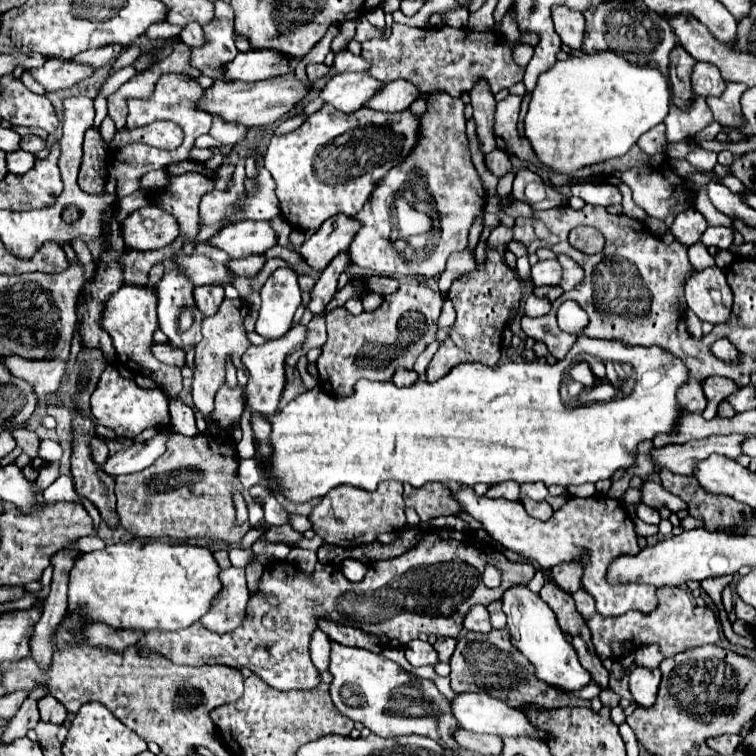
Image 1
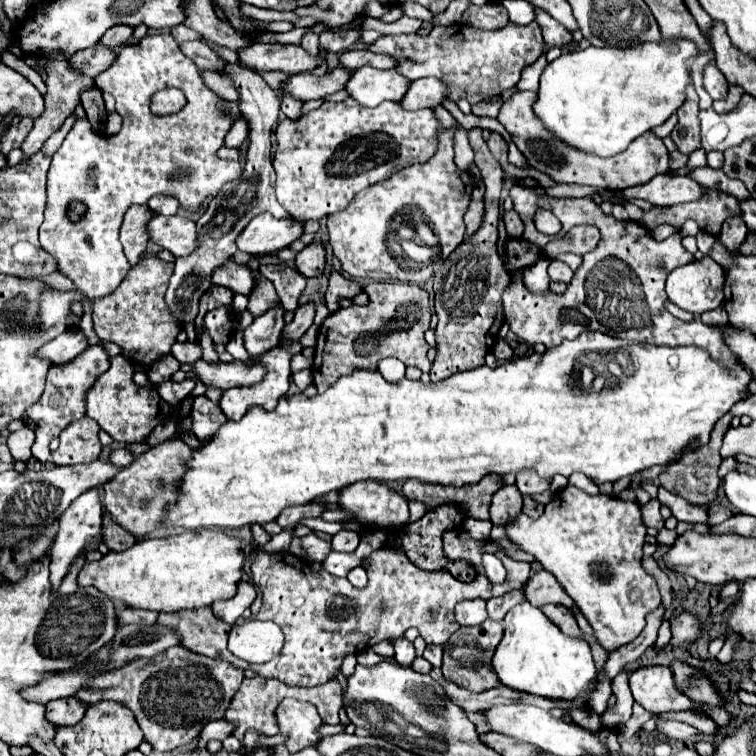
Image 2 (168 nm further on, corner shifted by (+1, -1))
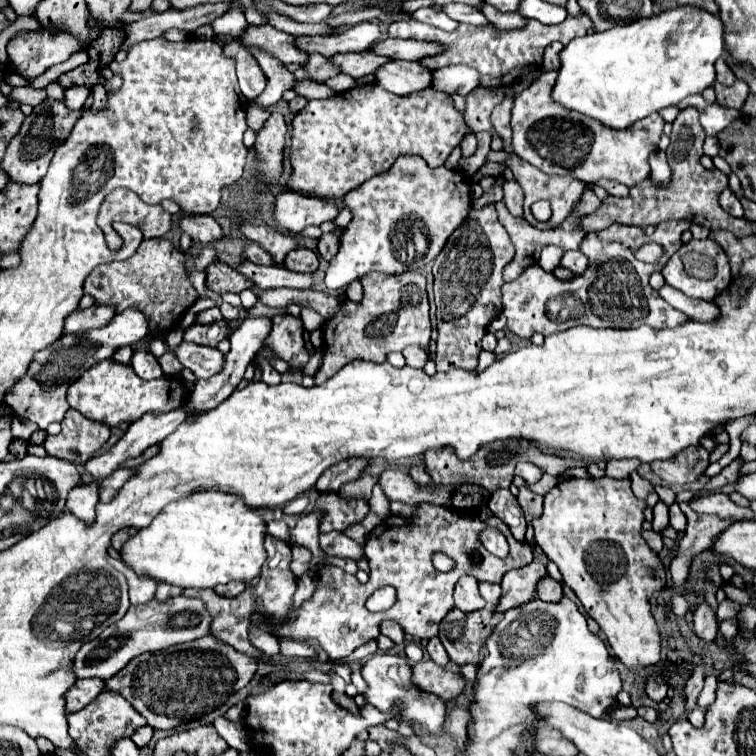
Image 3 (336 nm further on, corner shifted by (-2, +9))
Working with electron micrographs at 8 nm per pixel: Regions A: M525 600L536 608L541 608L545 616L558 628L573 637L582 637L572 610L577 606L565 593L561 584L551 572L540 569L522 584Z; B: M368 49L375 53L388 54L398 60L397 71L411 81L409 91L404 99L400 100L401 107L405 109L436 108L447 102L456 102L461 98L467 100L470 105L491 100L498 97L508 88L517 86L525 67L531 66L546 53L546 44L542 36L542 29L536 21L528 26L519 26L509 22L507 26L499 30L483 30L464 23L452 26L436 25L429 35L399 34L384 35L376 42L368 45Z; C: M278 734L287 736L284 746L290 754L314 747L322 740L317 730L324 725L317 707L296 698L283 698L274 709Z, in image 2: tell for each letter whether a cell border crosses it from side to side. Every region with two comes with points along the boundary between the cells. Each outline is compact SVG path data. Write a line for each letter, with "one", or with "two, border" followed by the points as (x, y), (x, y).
A: two, border (540, 607), (545, 603), (551, 602), (560, 603), (572, 609)
B: two, border (411, 82), (414, 79), (428, 76), (434, 76), (442, 80), (447, 85), (448, 101)
C: one

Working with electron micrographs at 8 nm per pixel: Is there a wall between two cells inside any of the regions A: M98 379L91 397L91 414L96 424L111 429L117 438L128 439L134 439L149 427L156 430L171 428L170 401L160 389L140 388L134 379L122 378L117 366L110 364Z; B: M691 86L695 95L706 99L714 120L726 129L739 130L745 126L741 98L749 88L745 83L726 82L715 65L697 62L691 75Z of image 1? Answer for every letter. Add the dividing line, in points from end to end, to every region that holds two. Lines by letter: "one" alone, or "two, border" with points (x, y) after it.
A: one
B: two, border (727, 82), (720, 94), (704, 97)

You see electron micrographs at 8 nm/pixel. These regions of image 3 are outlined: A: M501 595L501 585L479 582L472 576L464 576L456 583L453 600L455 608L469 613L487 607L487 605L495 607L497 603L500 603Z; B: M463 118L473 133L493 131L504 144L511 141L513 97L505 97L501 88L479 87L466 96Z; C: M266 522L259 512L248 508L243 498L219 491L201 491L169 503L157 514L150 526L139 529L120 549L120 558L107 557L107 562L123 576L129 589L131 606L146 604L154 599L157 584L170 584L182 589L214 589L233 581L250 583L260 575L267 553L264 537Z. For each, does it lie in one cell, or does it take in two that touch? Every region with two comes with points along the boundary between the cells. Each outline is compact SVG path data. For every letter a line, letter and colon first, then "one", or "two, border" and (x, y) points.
A: two, border (479, 582), (479, 594), (487, 604)
B: two, border (504, 96), (491, 111), (489, 120), (493, 130)
C: two, border (121, 559), (137, 575), (149, 577), (157, 583)

